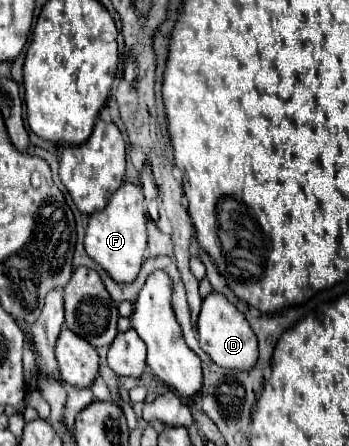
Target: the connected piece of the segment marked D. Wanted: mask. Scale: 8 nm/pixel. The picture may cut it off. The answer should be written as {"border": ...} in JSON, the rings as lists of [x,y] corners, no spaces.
{"border":[[[209,293],[203,299],[203,307],[197,319],[197,333],[199,333],[199,343],[201,349],[221,367],[229,369],[251,369],[257,361],[257,337],[253,329],[249,327],[245,315],[227,301],[225,295],[221,293]]]}

